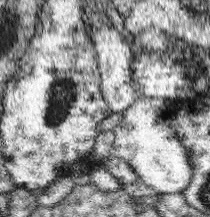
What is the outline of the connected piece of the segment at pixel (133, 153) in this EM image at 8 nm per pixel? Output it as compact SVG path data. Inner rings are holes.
M138 95L112 129L115 138L109 150L110 155L128 162L138 178L160 195L182 193L192 177L188 153L171 123L175 103L169 101Z

